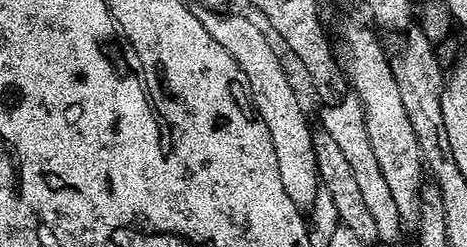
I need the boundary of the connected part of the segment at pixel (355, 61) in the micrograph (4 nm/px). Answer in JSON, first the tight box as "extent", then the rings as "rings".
{"extent":[338,19,424,225],"rings":[[[350,19],[347,23],[339,25],[338,35],[342,38],[340,66],[349,90],[357,95],[362,103],[368,141],[372,141],[372,153],[376,153],[380,173],[384,175],[384,182],[388,185],[393,200],[396,201],[396,213],[399,214],[403,224],[414,225],[422,216],[420,206],[424,182],[422,154],[416,135],[412,133],[412,121],[408,121],[408,109],[404,109],[404,100],[400,97],[400,85],[396,85],[396,77],[392,77],[387,48],[383,40],[382,43],[378,40],[379,32],[369,22],[366,23]]]}

